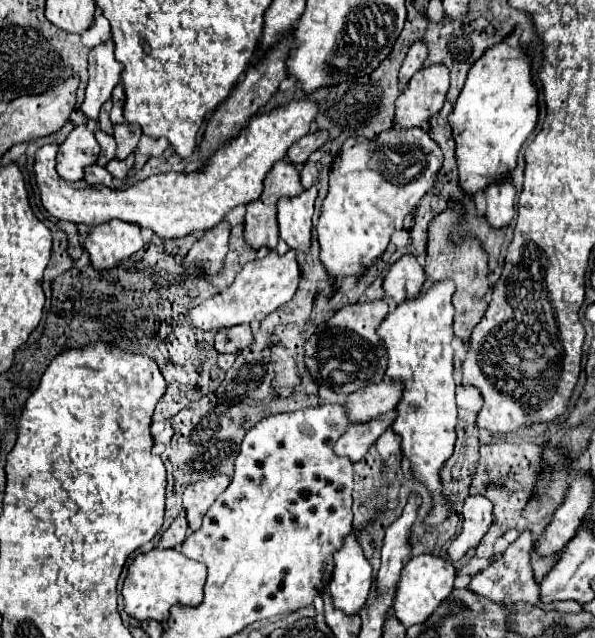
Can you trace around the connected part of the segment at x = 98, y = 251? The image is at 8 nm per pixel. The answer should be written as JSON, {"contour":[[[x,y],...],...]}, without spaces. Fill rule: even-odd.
{"contour":[[[109,221],[95,225],[83,247],[91,257],[91,265],[95,269],[111,269],[117,263],[129,259],[133,253],[143,249],[143,239],[139,227],[125,221]]]}

